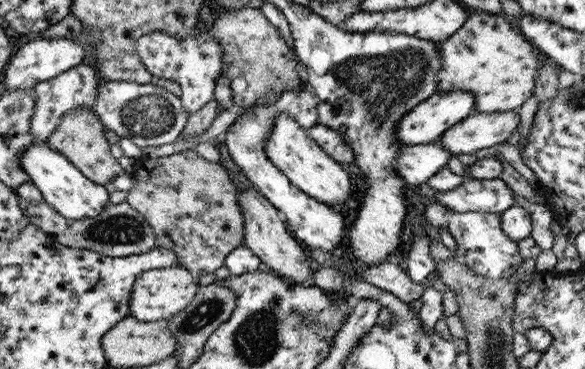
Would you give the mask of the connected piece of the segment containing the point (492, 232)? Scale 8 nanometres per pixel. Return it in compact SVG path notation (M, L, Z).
M436 202L425 203L424 207L427 223L438 232L444 228L456 242L456 252L453 253L452 259L465 265L473 273L490 279L511 279L516 269L523 263L516 249L517 243L502 232L500 214L470 211L453 213Z

